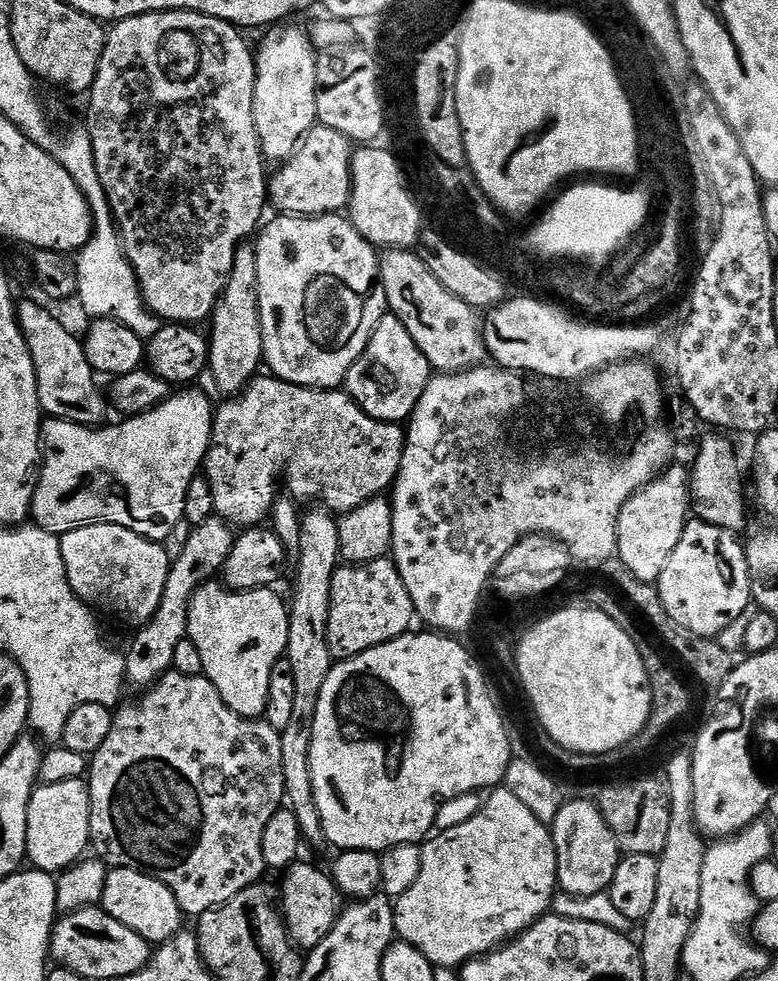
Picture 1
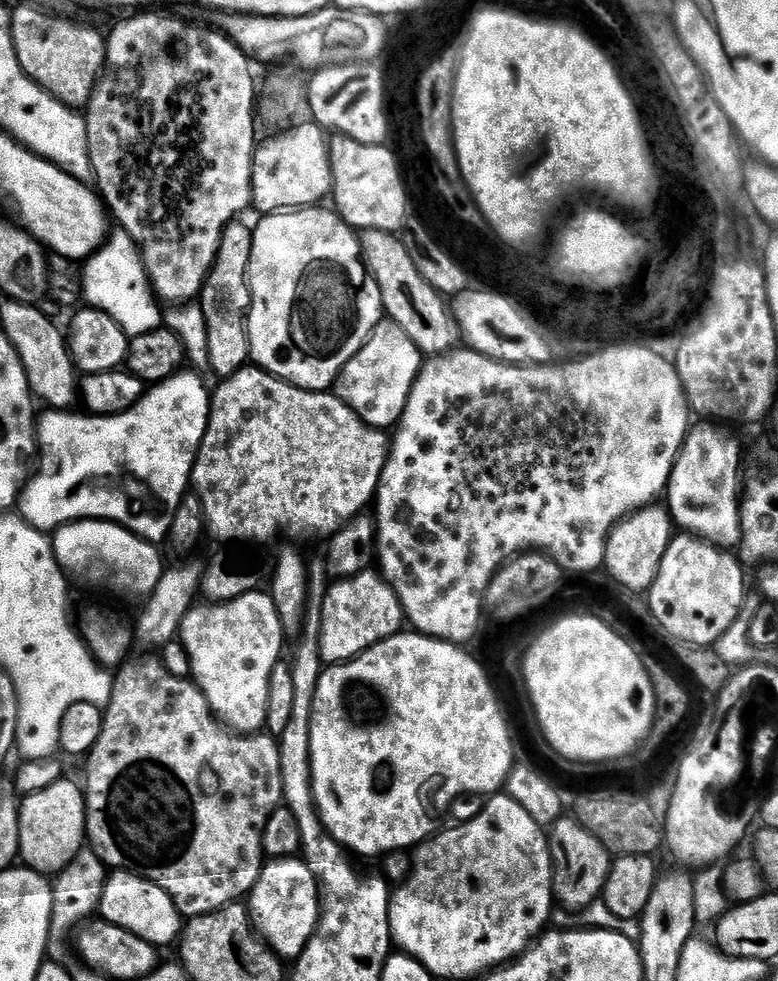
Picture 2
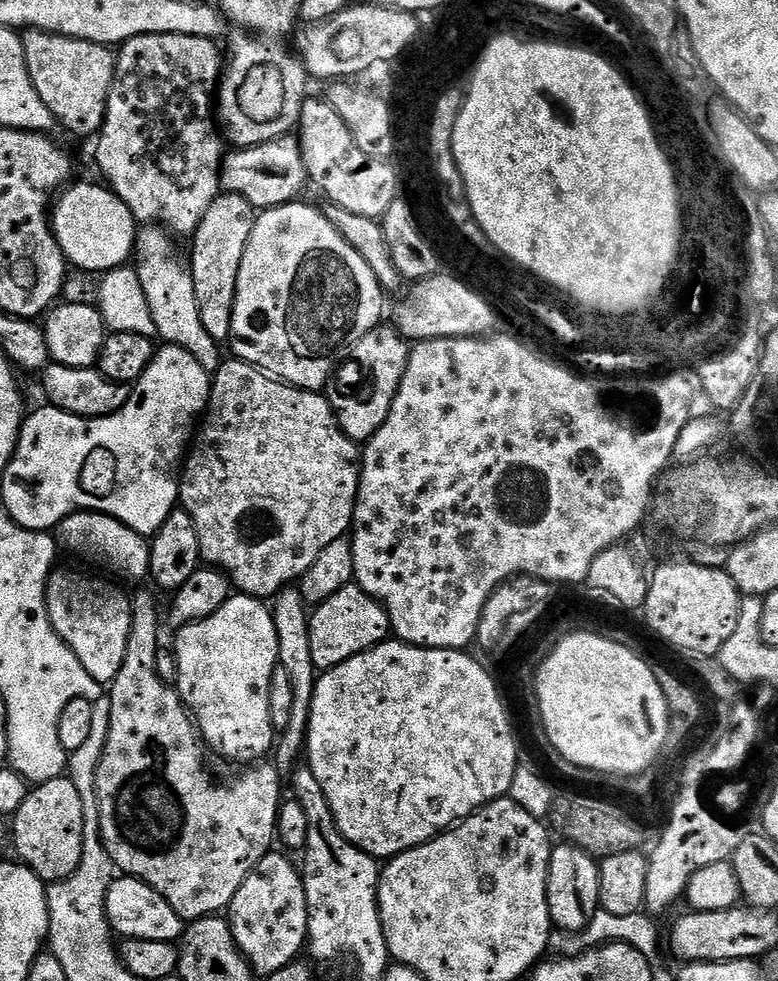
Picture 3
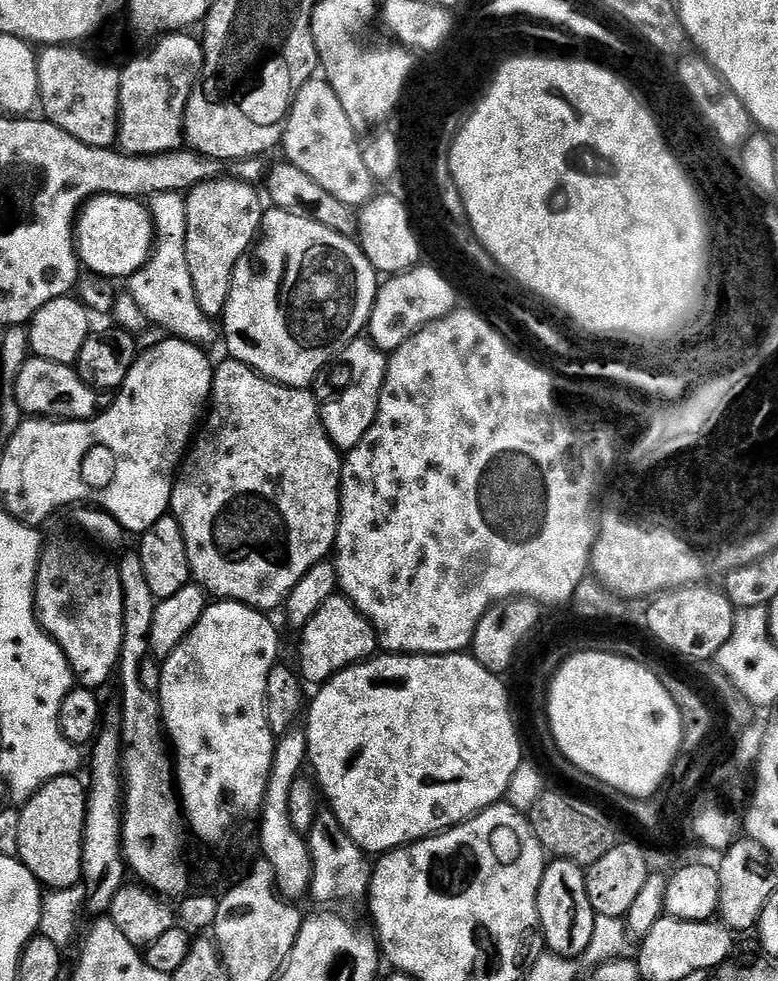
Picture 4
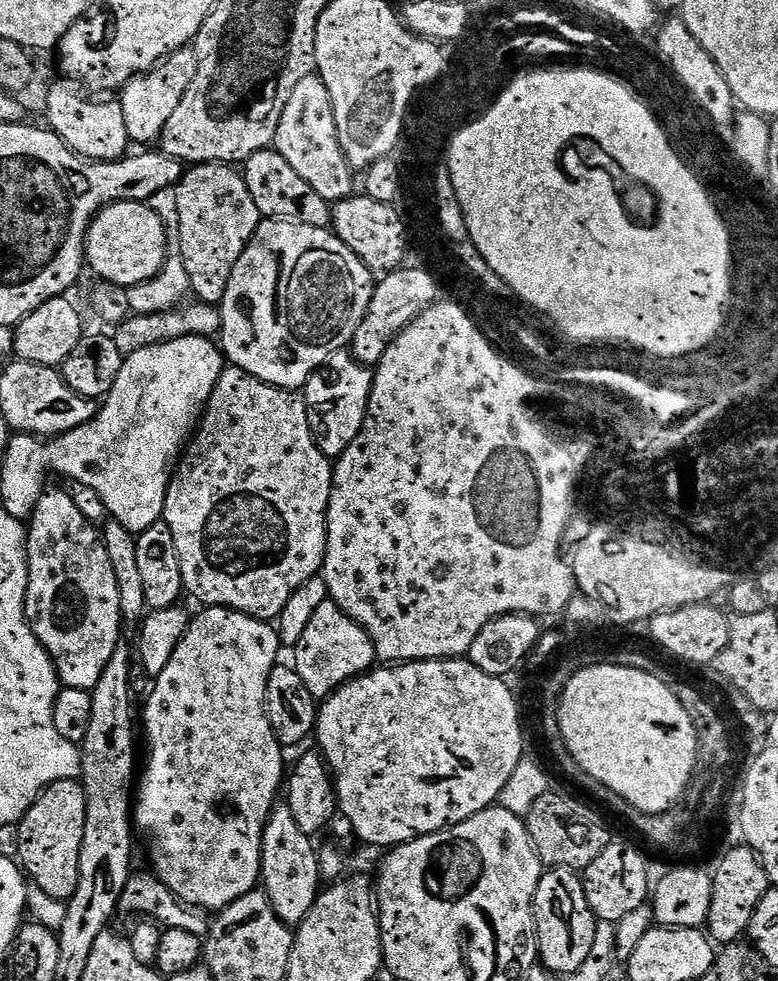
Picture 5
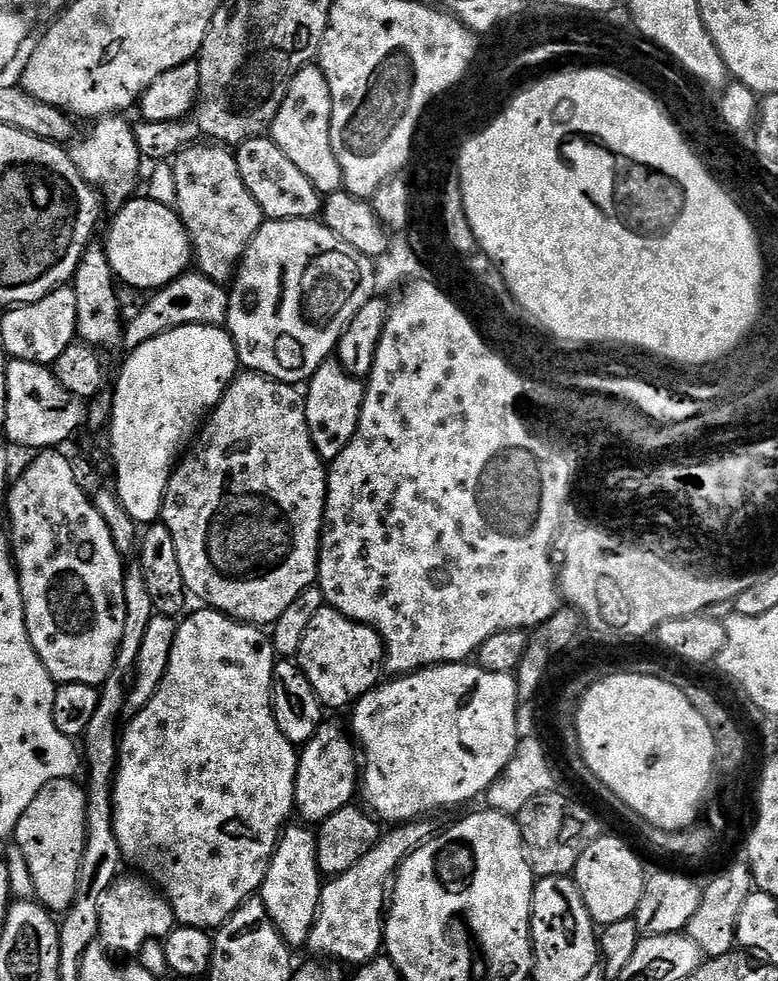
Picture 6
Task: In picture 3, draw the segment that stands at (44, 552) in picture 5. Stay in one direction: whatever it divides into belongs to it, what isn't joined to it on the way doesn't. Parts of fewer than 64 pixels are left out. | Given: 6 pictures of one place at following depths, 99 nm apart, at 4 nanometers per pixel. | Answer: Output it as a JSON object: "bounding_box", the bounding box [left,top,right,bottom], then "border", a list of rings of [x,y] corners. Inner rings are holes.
{"bounding_box":[48,571,132,686],"border":[[[53,571],[48,580],[48,613],[54,630],[74,650],[78,662],[86,666],[86,674],[102,686],[111,685],[122,670],[126,658],[126,642],[130,642],[132,601],[129,593],[115,588],[108,580],[87,576],[84,572]]]}

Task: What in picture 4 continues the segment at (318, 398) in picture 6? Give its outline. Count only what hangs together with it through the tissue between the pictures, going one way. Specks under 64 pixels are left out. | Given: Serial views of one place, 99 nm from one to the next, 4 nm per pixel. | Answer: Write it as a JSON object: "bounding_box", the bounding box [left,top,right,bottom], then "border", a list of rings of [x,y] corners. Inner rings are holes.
{"bounding_box":[320,338,388,450],"border":[[[361,338],[350,342],[342,354],[342,361],[352,371],[352,385],[341,396],[332,396],[328,401],[320,404],[320,417],[324,429],[332,443],[341,450],[358,446],[362,442],[366,430],[374,426],[374,418],[378,414],[380,395],[384,379],[388,373],[388,356],[381,352],[371,339]]]}

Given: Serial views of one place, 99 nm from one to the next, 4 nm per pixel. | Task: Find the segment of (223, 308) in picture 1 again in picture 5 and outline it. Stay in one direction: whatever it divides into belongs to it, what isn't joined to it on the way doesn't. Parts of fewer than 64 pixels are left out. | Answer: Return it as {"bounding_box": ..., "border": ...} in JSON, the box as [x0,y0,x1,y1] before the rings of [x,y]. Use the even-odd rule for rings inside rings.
{"bounding_box":[178,164,262,306],"border":[[[197,164],[178,185],[180,244],[191,295],[197,301],[218,306],[224,300],[230,274],[262,219],[243,175],[226,164]]]}

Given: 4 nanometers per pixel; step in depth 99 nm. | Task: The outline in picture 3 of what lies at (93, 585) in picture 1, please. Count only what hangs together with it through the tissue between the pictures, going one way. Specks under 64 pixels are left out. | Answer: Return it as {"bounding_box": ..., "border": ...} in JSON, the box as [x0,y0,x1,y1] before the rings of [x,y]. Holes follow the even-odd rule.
{"bounding_box":[54,510,149,580],"border":[[[87,510],[73,512],[57,525],[54,535],[59,545],[64,546],[65,543],[70,551],[88,562],[98,564],[132,580],[145,579],[148,576],[149,541],[112,516]]]}

